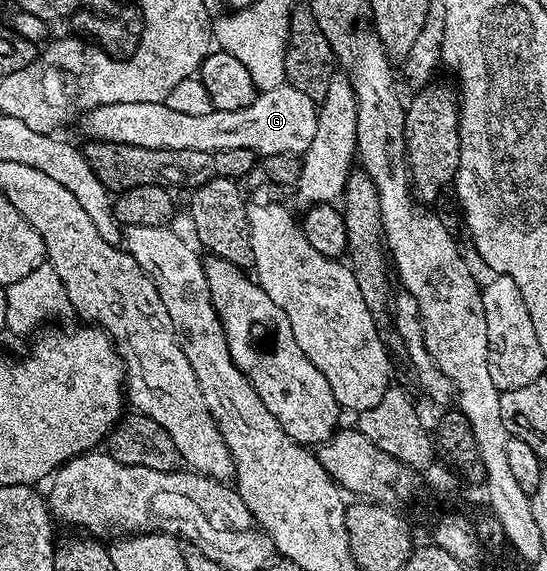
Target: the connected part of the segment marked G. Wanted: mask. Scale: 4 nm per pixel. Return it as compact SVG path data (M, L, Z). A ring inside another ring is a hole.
M281 85L257 94L256 100L246 109L233 111L212 110L200 117L187 113L177 113L162 103L119 103L95 107L82 116L84 131L92 141L102 143L125 143L159 151L178 149L250 149L257 156L294 155L303 156L310 141L314 141L314 131L318 118L318 104L306 93Z

